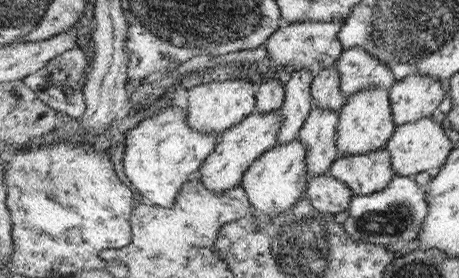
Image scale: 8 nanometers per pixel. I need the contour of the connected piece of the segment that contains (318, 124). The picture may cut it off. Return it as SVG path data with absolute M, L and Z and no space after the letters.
M313 106L296 136L307 148L309 179L323 175L339 156L336 147L336 127L339 114L331 109Z

